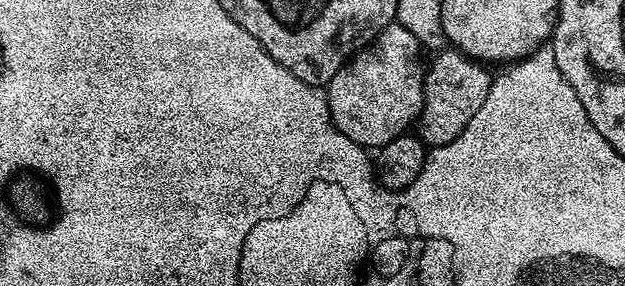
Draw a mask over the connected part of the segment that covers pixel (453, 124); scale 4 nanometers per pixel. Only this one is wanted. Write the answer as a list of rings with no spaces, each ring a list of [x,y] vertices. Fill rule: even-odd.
[[[453,46],[437,53],[431,60],[434,61],[425,69],[423,108],[416,132],[423,144],[436,149],[460,138],[476,114],[480,114],[480,106],[484,106],[488,98],[492,72],[487,65],[471,59]]]

